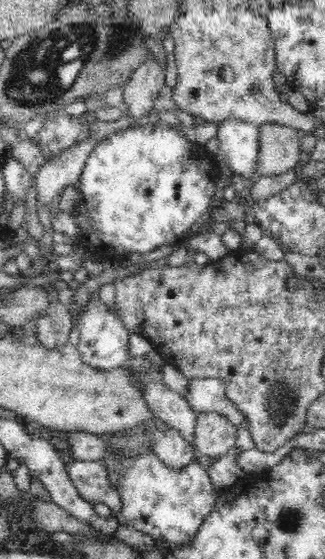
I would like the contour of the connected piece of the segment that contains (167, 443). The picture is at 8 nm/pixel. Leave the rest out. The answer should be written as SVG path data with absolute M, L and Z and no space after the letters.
M163 428L162 434L151 449L169 469L185 469L194 461L194 451L175 428Z

